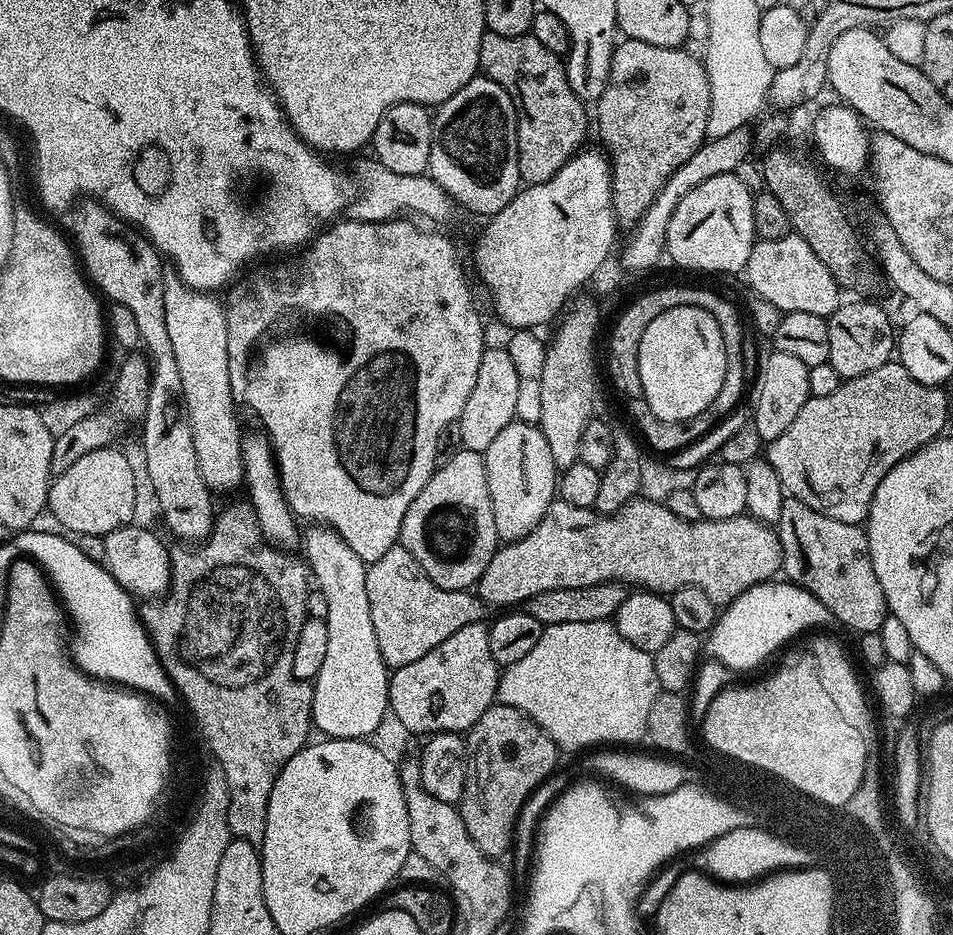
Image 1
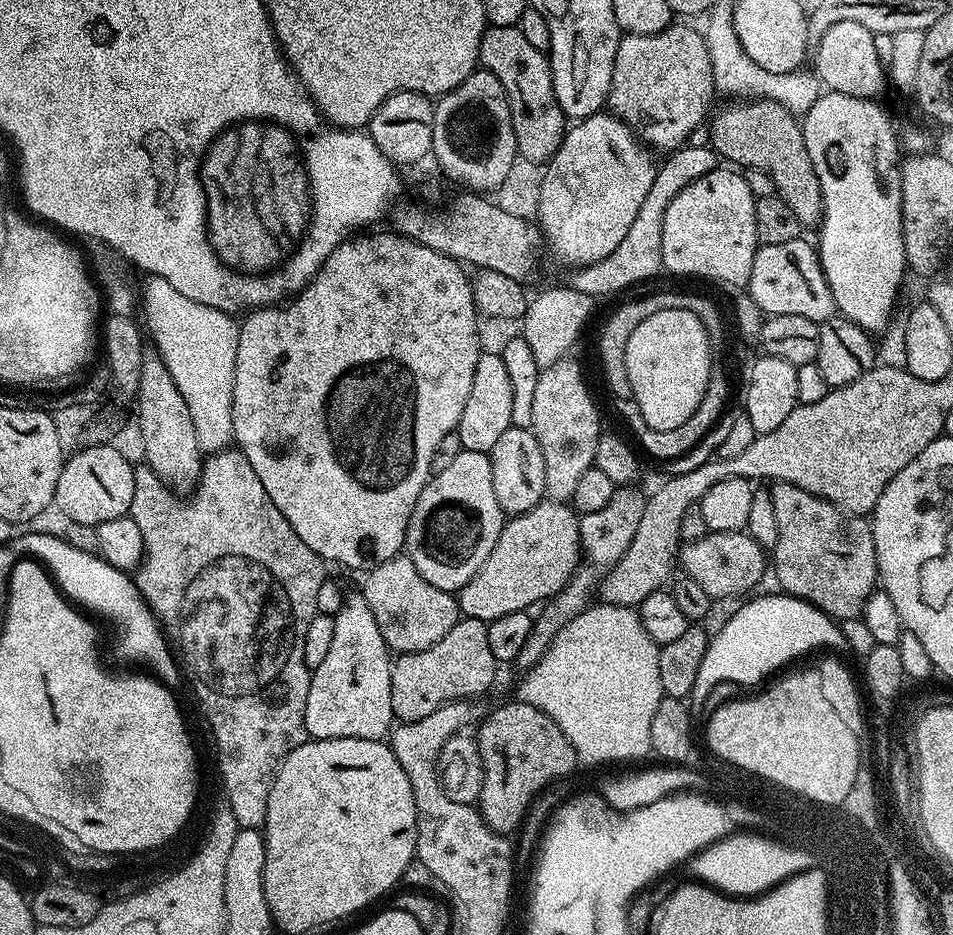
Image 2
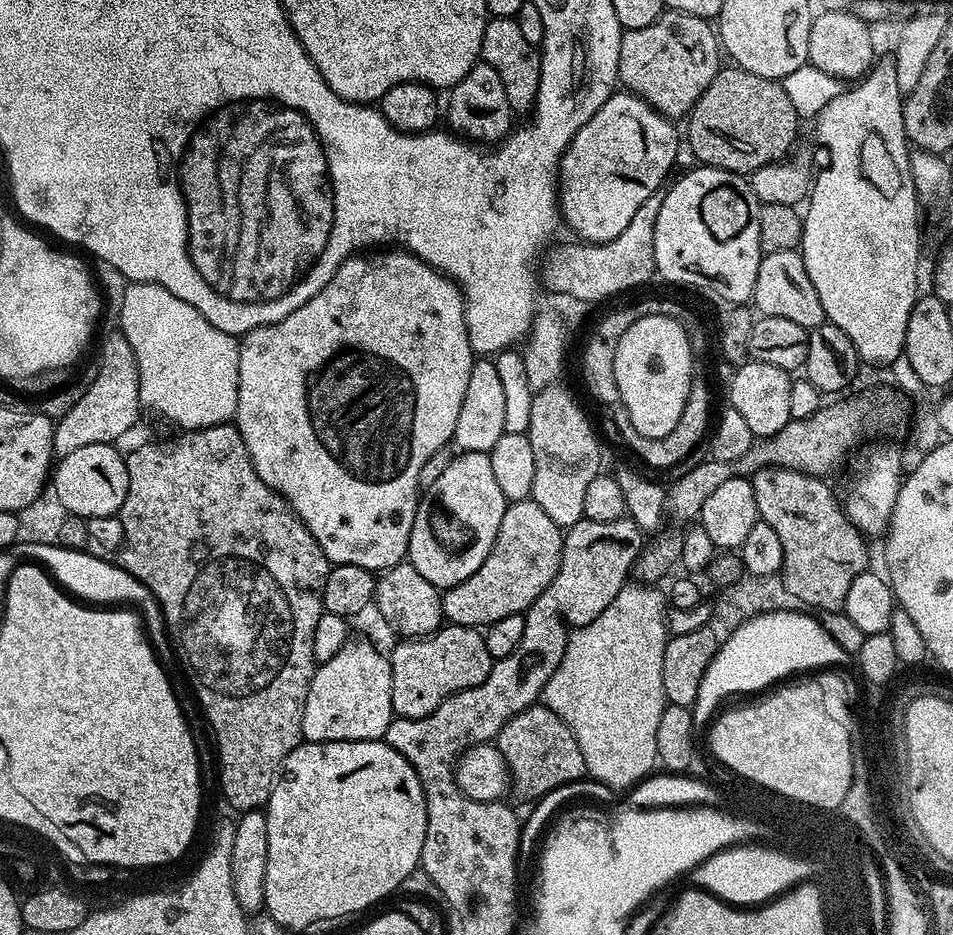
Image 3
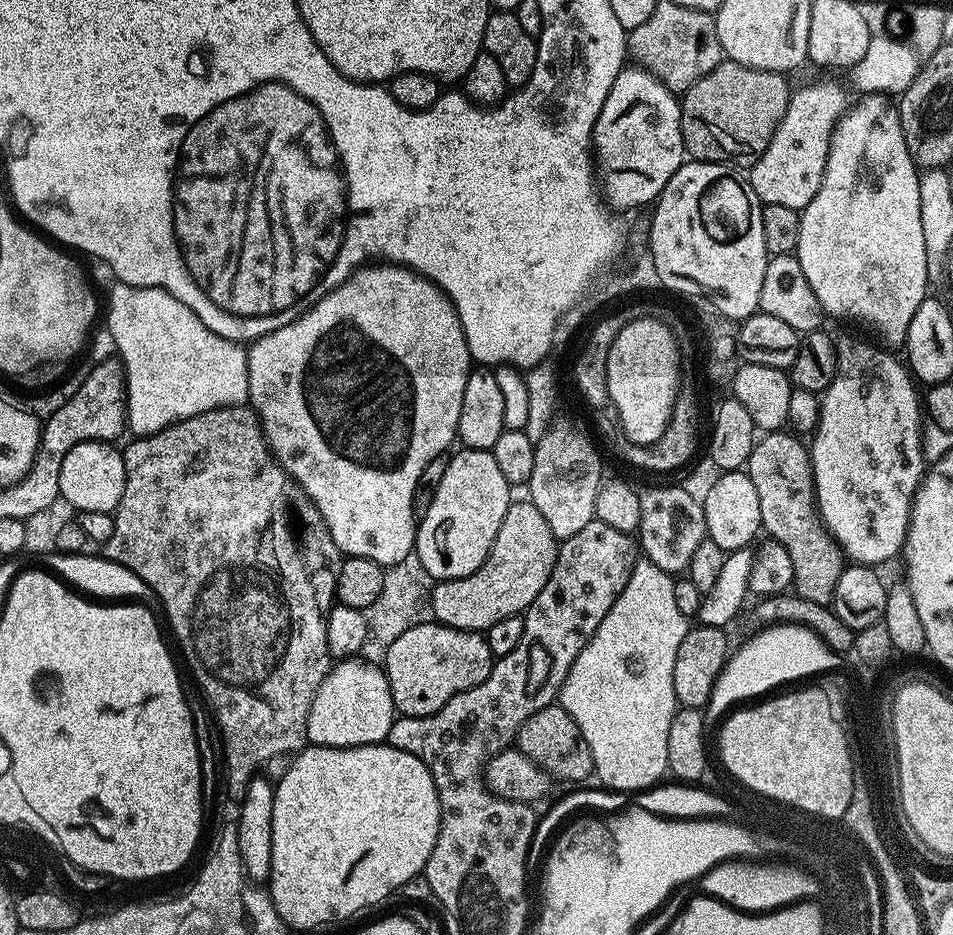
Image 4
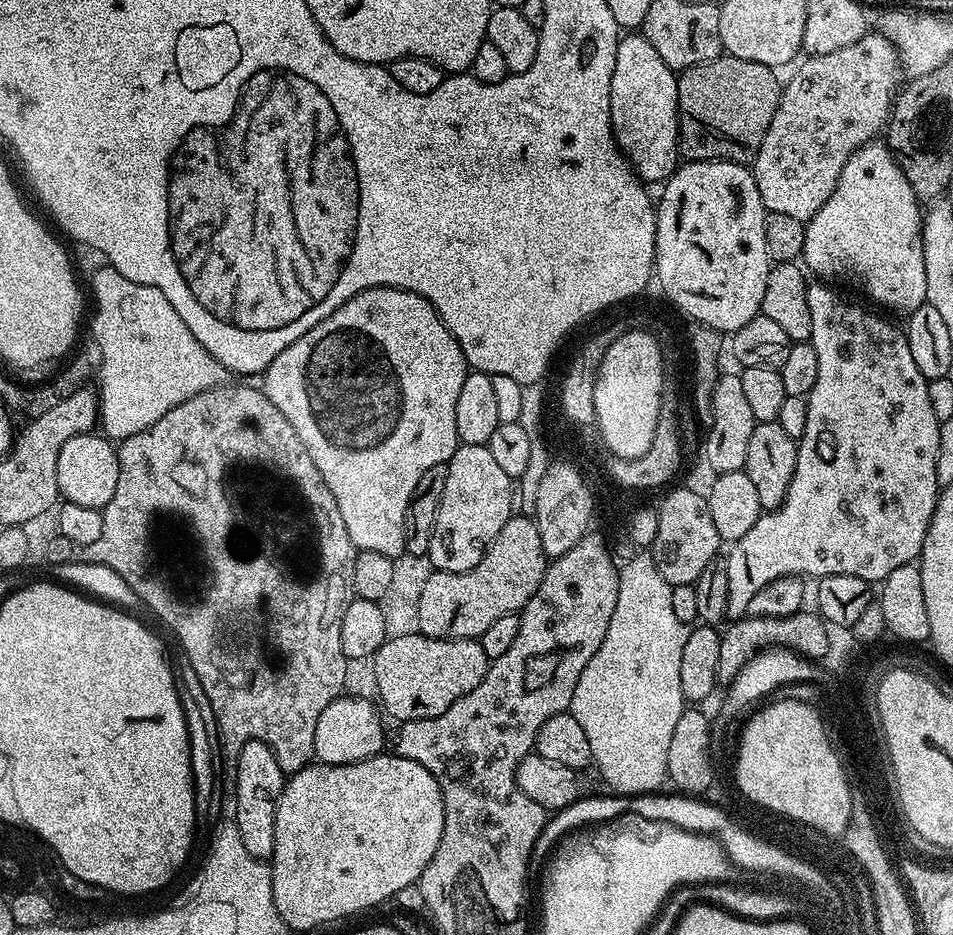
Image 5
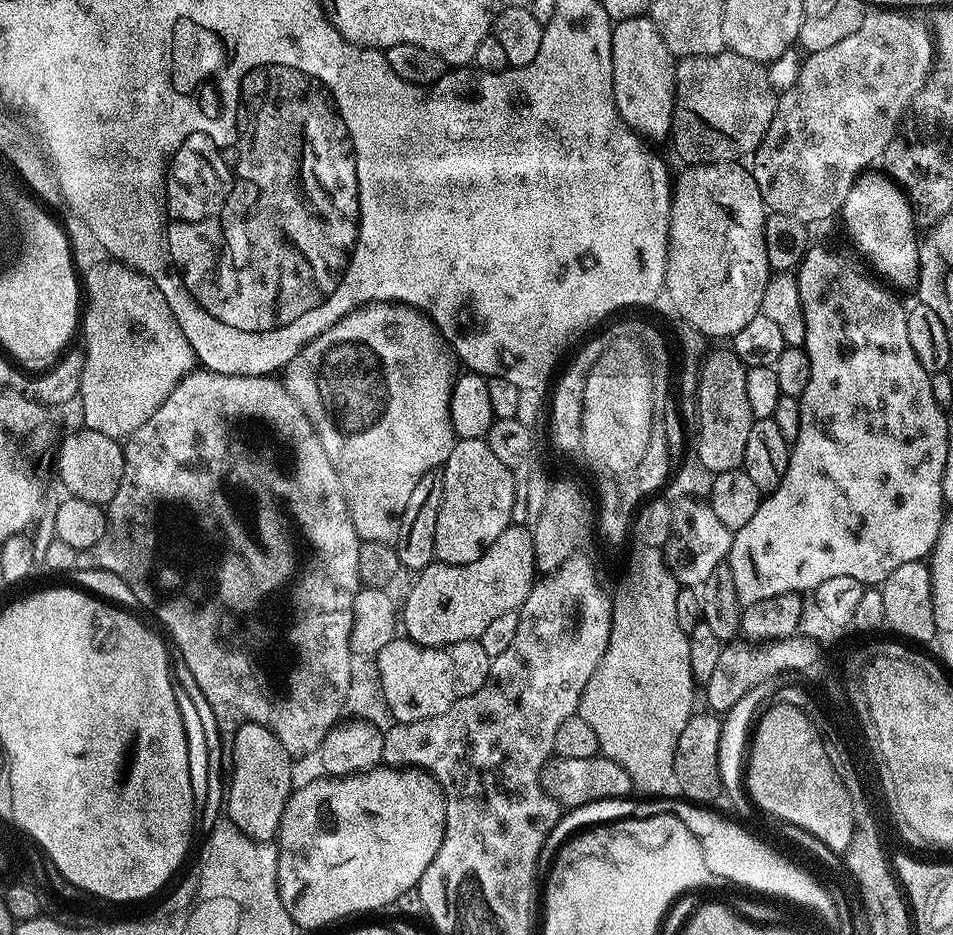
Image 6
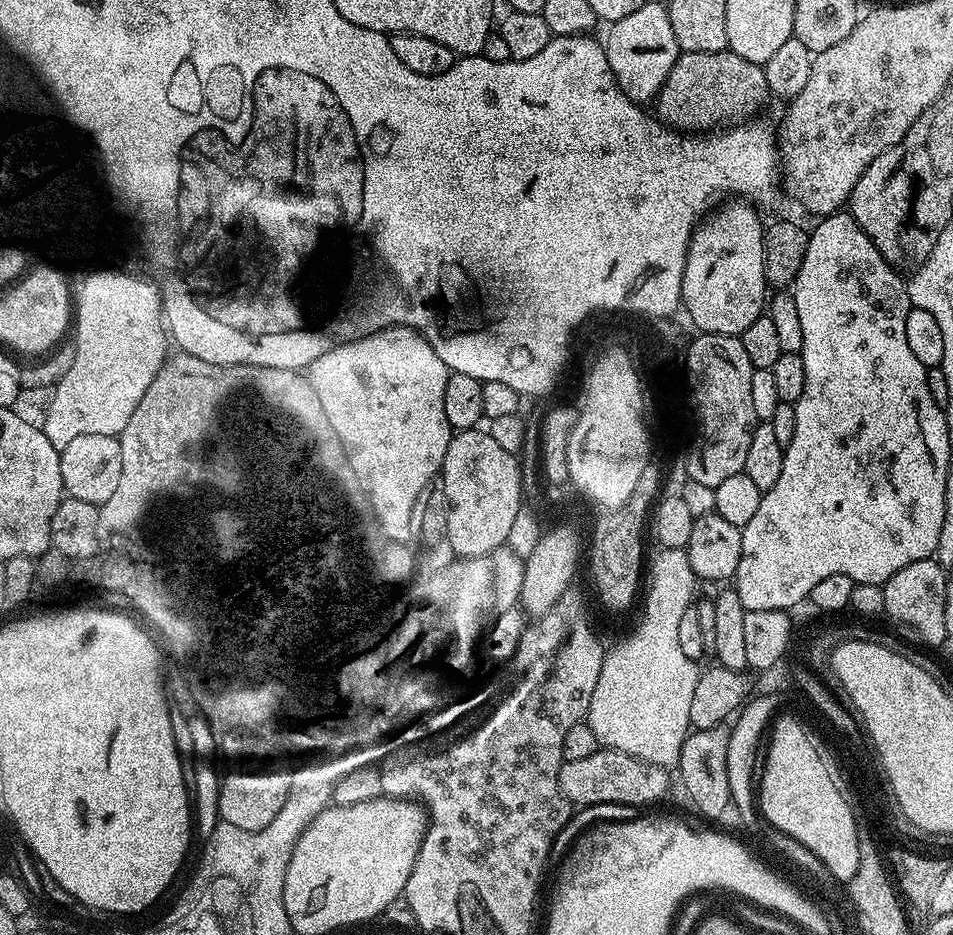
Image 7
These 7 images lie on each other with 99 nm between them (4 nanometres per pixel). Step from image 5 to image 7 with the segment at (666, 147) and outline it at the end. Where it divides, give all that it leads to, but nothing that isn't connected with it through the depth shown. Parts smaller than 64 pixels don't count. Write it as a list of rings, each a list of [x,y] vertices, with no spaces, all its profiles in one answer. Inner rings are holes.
[[[646,2],[634,14],[611,21],[609,28],[612,29],[602,43],[618,86],[635,104],[644,106],[647,100],[655,101],[666,82],[666,74],[670,74],[670,66],[674,66],[681,53],[678,38],[674,38],[674,29],[670,27],[667,7],[663,3]]]

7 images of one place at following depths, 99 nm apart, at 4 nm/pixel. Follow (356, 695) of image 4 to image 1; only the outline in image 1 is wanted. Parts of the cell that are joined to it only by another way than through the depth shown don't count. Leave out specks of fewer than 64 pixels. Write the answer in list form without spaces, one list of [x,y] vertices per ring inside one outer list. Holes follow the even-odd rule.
[[[309,523],[302,532],[302,556],[315,587],[326,594],[326,658],[312,684],[312,722],[315,731],[334,740],[362,740],[380,728],[384,715],[389,715],[388,677],[390,669],[378,650],[374,621],[370,618],[370,598],[366,598],[368,569],[362,558],[346,546],[346,542],[332,528],[324,524]]]

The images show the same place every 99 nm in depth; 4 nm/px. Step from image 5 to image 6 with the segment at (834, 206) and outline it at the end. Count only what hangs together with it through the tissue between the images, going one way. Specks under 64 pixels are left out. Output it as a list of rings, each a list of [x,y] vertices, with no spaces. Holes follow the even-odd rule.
[[[865,171],[854,182],[850,194],[846,194],[842,209],[844,224],[848,227],[849,238],[856,243],[855,251],[867,261],[877,277],[897,289],[911,289],[920,274],[921,241],[918,238],[916,240],[918,222],[903,189],[894,180],[877,172]]]

